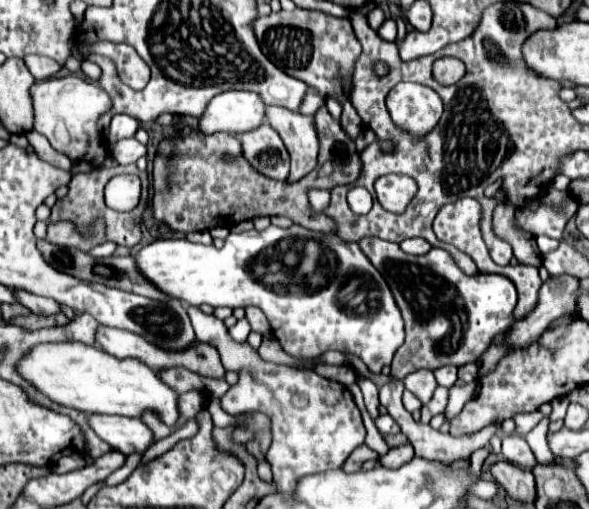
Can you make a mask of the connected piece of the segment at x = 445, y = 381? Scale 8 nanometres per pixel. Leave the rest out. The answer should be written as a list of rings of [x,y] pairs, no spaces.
[[[441,366],[437,368],[437,382],[439,386],[447,386],[451,388],[457,380],[457,366]]]

